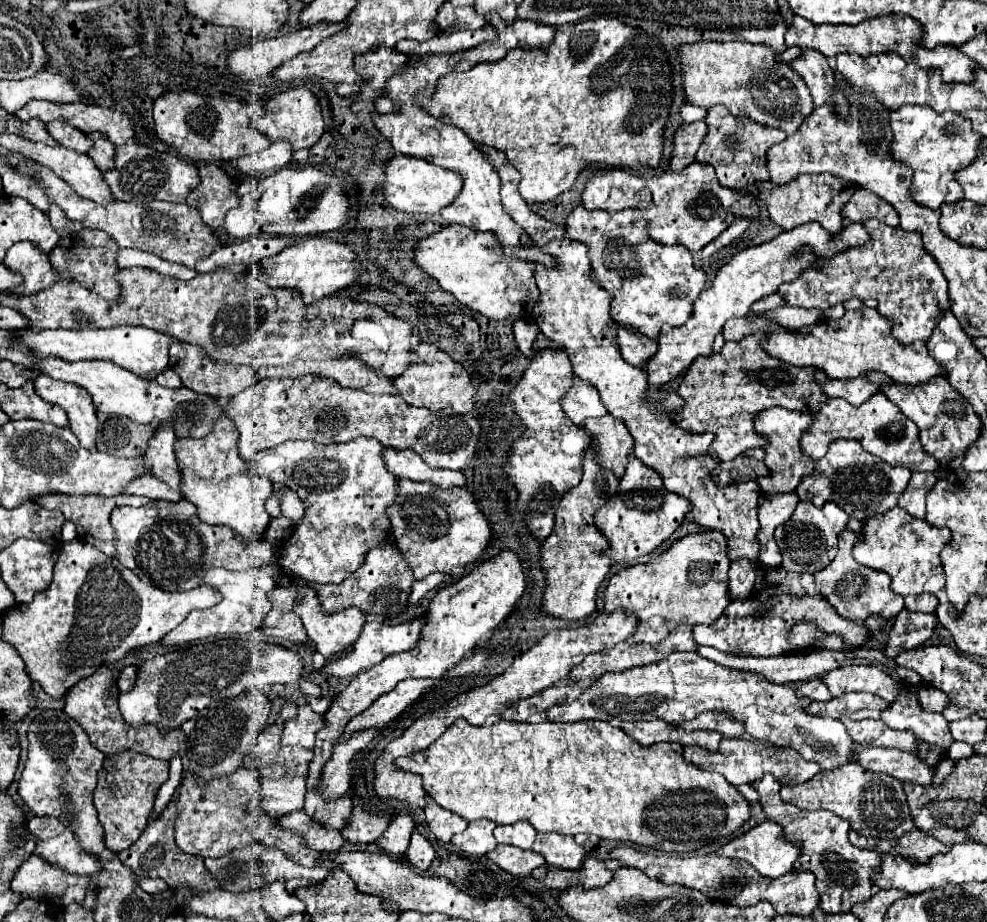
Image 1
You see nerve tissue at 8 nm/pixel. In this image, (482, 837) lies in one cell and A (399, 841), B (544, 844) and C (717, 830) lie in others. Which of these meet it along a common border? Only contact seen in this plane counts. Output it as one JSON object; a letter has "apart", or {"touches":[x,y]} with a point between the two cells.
{"A":"apart","B":"apart","C":{"touches":[485,818]}}

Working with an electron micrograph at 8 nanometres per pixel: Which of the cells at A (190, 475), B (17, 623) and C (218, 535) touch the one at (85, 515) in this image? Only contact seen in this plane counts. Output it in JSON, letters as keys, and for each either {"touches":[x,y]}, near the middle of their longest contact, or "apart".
{"A":"apart","B":{"touches":[95,547]},"C":{"touches":[112,526]}}

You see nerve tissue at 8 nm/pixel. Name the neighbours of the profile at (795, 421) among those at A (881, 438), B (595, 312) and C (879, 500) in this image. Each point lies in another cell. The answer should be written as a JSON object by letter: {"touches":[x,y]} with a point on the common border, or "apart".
{"A":{"touches":[800,444]},"B":{"touches":[758,486]},"C":{"touches":[807,475]}}

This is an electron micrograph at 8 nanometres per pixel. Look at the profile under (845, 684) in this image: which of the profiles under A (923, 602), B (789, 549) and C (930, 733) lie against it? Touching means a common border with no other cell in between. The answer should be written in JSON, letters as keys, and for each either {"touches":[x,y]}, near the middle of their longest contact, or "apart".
{"A":"apart","B":"apart","C":{"touches":[898,694]}}

